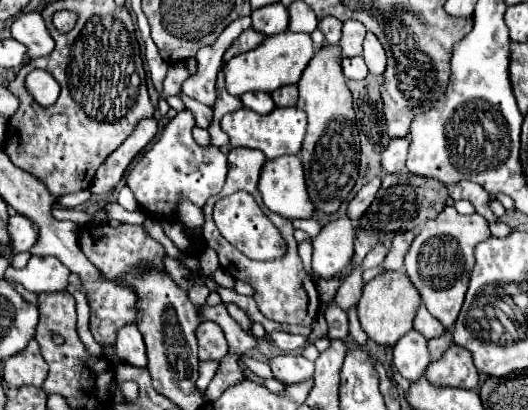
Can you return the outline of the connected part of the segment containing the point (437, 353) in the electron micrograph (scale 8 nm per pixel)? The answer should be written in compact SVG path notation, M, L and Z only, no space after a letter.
M446 331L446 333L444 333L444 335L440 335L440 337L430 339L430 341L428 341L428 349L430 349L430 357L432 357L432 361L440 359L440 357L442 357L442 353L444 353L450 345L452 345L450 331Z

